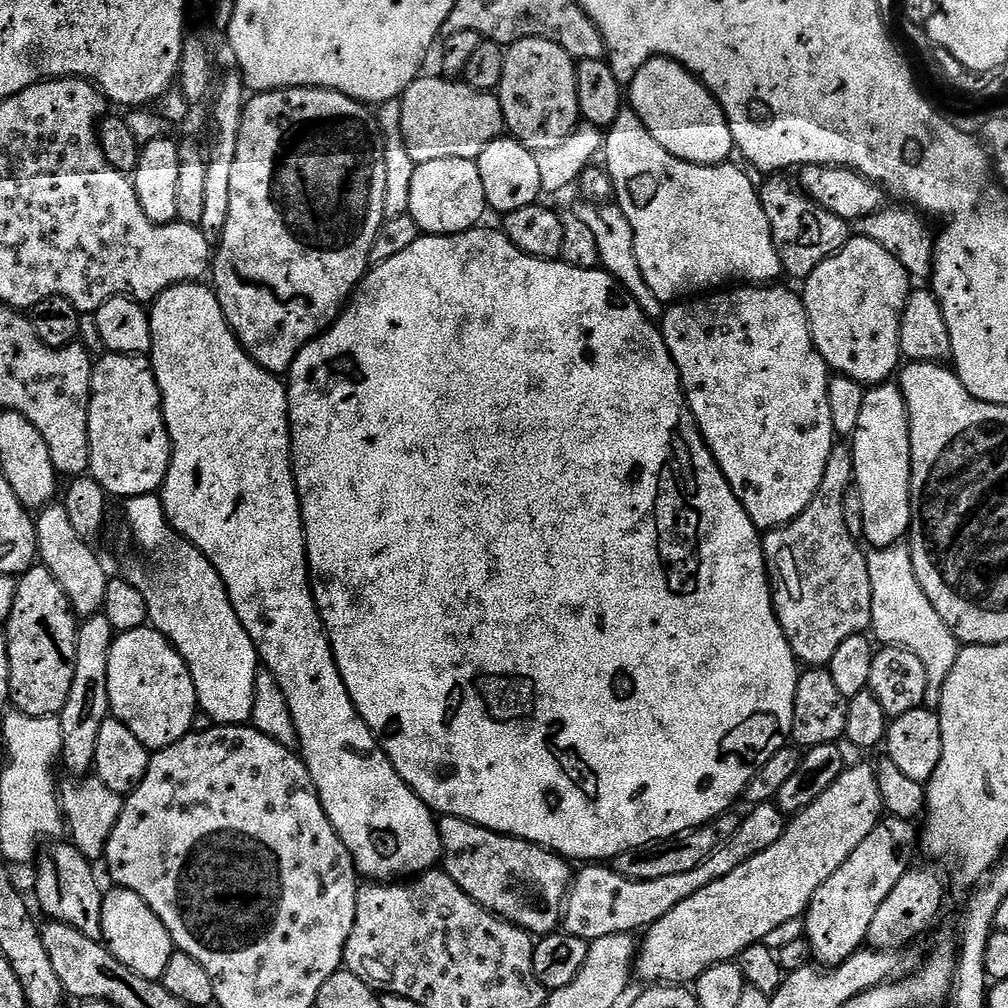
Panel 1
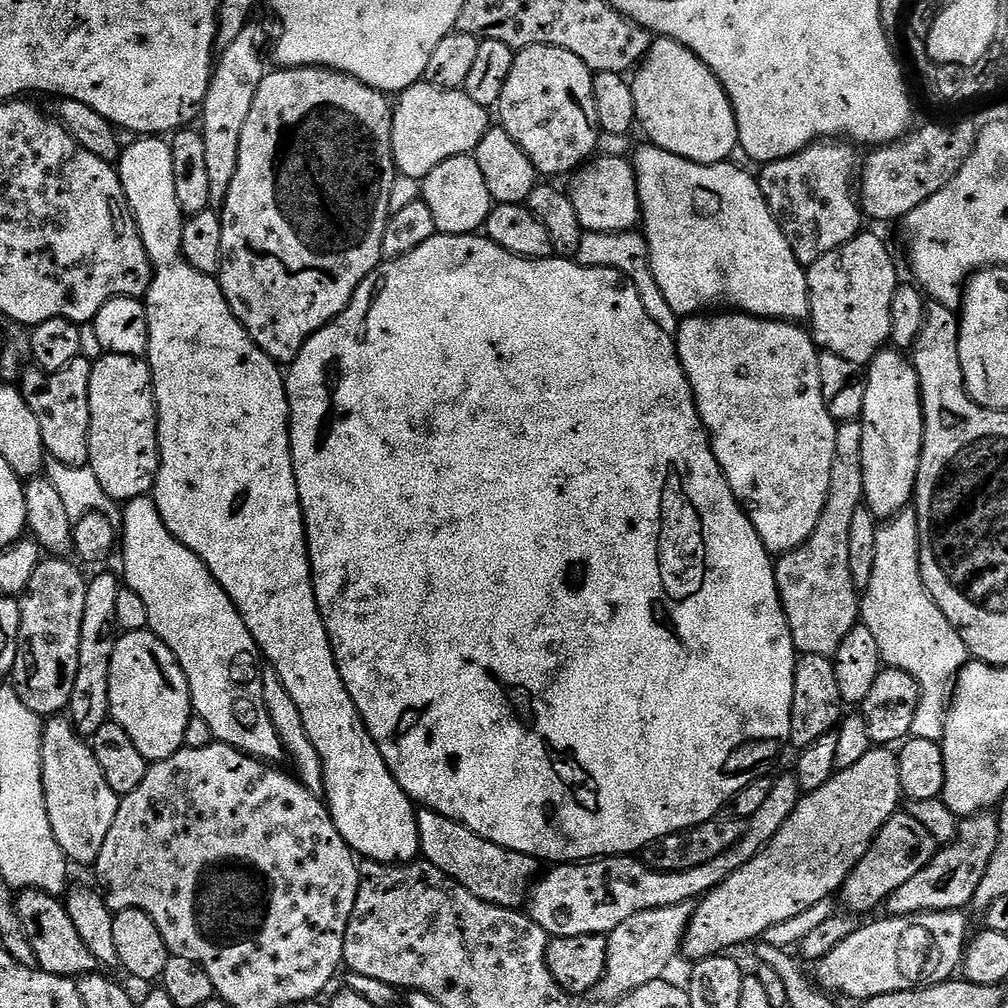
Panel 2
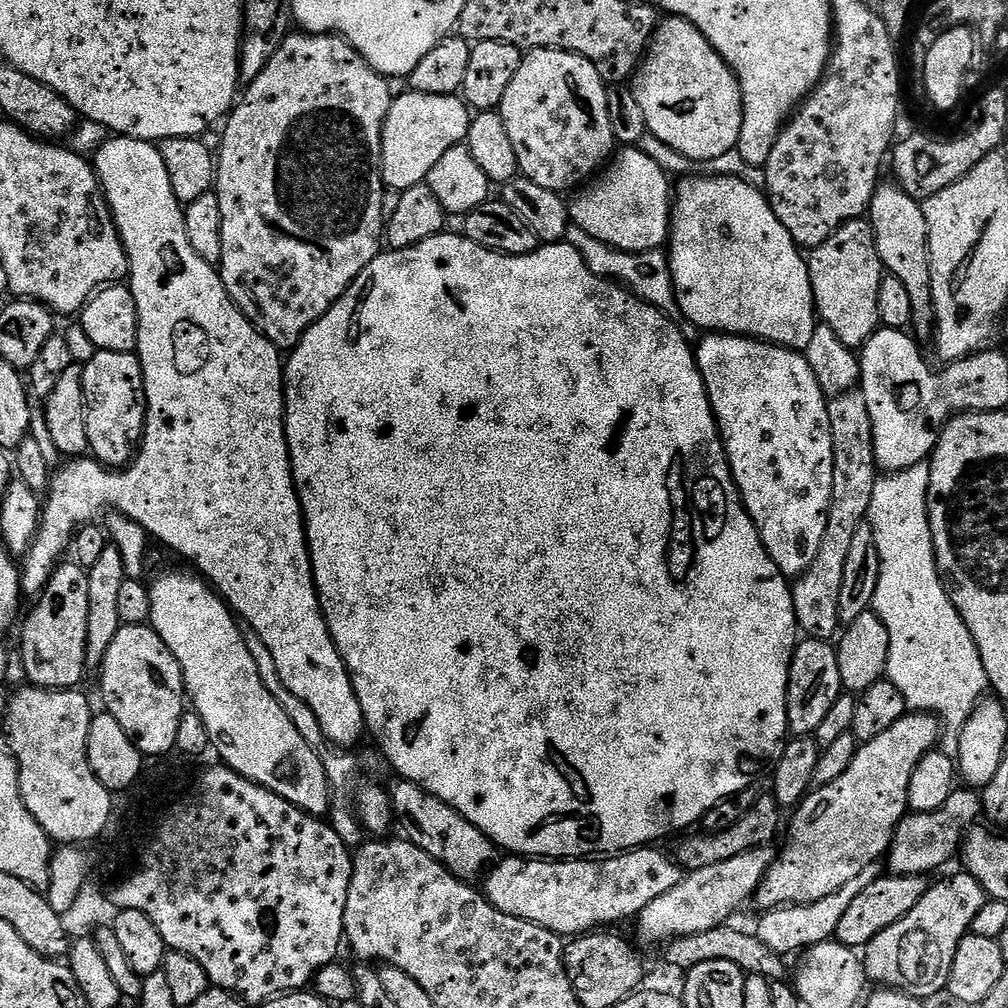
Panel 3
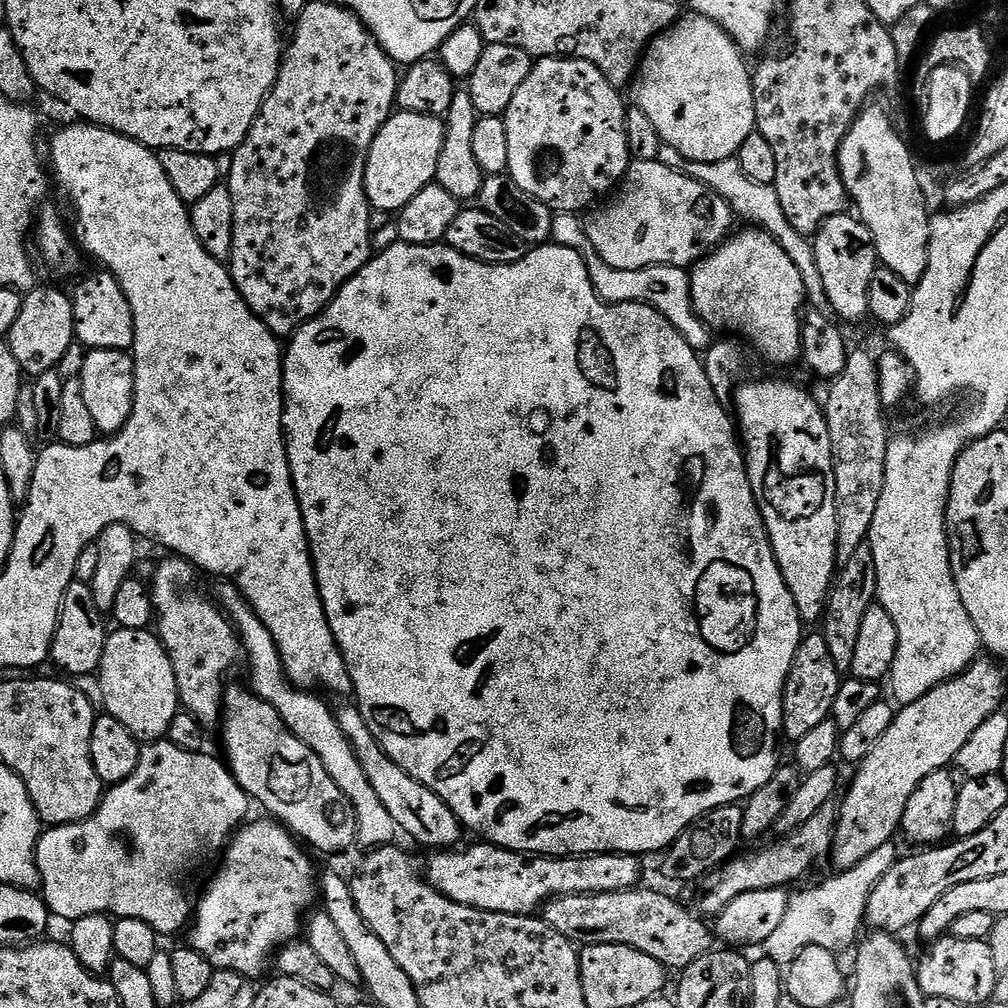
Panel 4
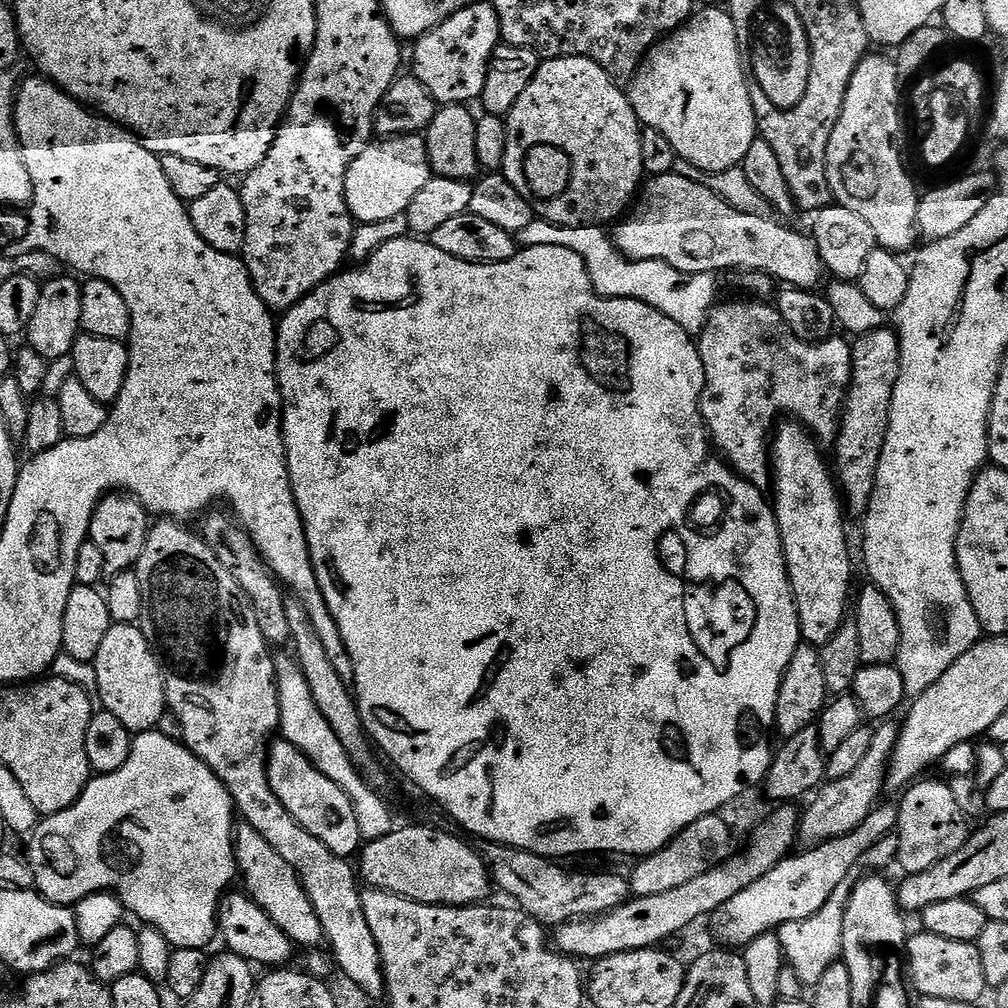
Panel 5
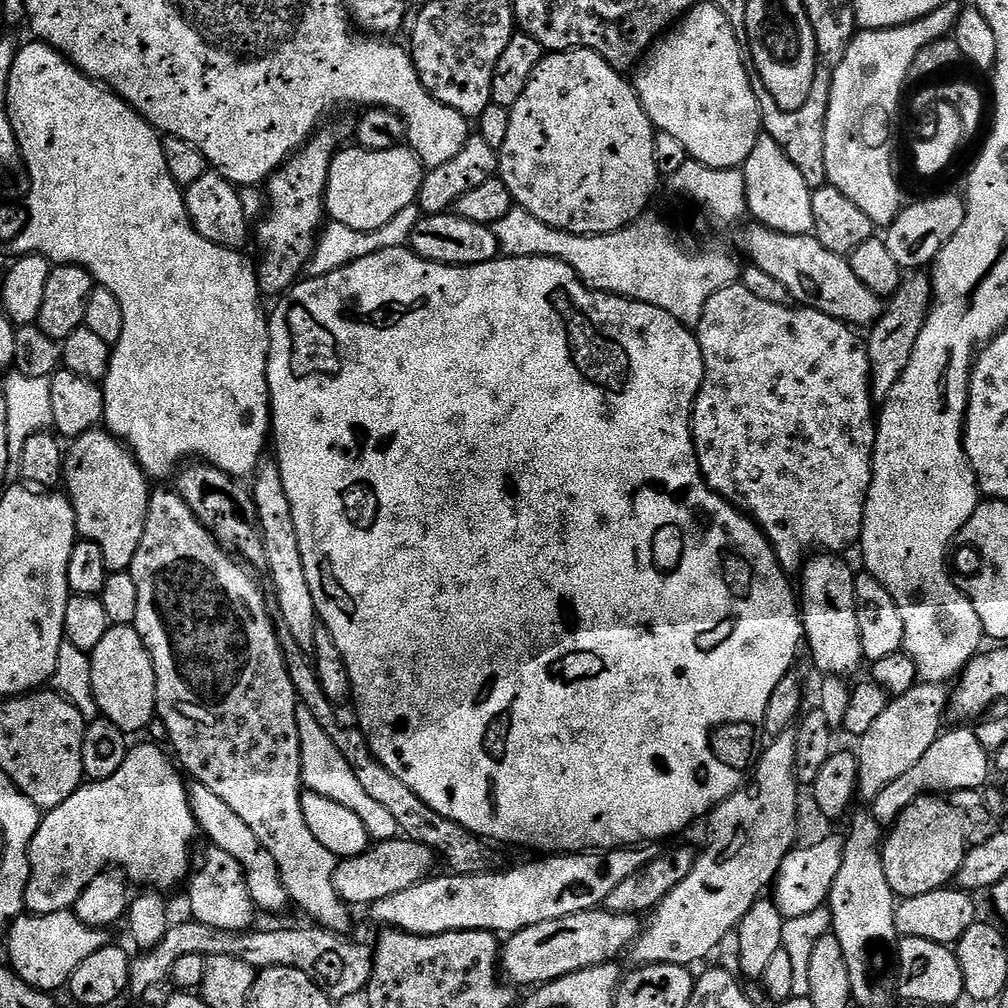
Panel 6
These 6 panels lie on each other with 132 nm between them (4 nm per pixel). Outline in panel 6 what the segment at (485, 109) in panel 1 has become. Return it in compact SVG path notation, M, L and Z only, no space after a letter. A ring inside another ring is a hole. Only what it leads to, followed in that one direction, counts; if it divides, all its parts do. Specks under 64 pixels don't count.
M359 146L351 147L345 152L344 149L337 151L332 160L324 207L335 223L350 226L350 230L378 230L386 226L386 222L390 222L394 214L417 203L426 169L408 146L397 146L377 152Z

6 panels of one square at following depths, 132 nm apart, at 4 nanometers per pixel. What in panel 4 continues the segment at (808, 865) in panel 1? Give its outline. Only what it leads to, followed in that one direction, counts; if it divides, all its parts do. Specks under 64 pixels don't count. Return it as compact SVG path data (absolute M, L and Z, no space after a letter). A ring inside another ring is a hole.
M977 658L968 671L940 684L912 704L903 705L882 742L855 769L856 777L844 801L838 804L839 820L834 837L834 852L848 856L849 865L862 862L878 846L889 843L895 832L897 835L901 831L906 802L910 802L910 794L918 790L922 778L945 771L978 726L1001 711L1004 676L995 659L984 659Z

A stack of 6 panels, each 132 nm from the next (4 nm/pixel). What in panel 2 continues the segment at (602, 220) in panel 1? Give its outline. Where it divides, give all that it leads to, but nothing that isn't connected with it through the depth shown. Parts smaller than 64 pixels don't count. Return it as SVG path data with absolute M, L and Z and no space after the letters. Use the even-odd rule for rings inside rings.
M639 231L589 232L585 235L583 244L578 246L574 259L577 264L587 268L618 270L638 290L638 294L642 298L642 306L646 306L646 314L650 314L650 318L654 318L654 322L658 322L658 326L662 326L662 330L666 330L666 334L675 337L676 331L680 329L681 317L676 316L674 310L670 310L658 282L654 282L648 243Z

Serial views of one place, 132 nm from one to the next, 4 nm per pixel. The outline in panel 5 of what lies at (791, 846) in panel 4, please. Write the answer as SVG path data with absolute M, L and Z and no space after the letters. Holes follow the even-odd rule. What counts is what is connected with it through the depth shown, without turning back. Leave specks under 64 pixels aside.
M884 722L872 733L869 752L863 756L858 770L846 774L846 778L828 780L811 797L812 805L803 809L800 817L800 830L798 840L805 849L817 847L819 844L830 842L831 839L842 838L850 835L855 828L863 825L873 808L881 799L880 791L885 791L888 779L888 759L900 736L900 729L892 722ZM880 728L880 729L879 729Z

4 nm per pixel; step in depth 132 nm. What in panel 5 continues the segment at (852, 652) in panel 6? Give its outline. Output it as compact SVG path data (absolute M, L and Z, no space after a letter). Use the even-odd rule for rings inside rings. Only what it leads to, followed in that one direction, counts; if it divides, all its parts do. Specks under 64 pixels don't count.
M799 422L781 423L770 440L770 484L773 489L776 487L774 507L784 547L784 561L788 567L788 577L796 599L803 643L813 646L823 646L826 642L830 642L830 638L834 638L834 634L844 623L846 619L844 611L847 608L849 611L850 608L848 583L852 580L852 556L848 553L848 536L844 533L846 516L842 511L837 481L830 471L829 461L828 464L824 461L819 447L821 448L821 445L816 437Z

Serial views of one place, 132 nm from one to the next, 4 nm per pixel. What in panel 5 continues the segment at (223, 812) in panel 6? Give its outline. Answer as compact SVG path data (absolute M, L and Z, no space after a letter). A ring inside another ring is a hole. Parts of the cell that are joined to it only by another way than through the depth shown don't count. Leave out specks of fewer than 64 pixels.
M242 822L237 825L233 844L236 848L237 871L241 879L244 878L243 887L247 895L292 940L293 945L306 946L308 950L319 947L324 940L322 924L294 868L249 824Z

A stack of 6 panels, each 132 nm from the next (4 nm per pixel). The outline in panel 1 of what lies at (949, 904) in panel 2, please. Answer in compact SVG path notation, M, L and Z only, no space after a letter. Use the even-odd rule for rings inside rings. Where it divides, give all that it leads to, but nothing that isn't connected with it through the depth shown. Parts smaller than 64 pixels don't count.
M918 868L909 870L898 881L898 886L894 886L894 890L886 894L886 902L878 906L868 931L866 944L869 949L877 952L900 952L939 918L940 911L944 908L944 880L932 868Z

